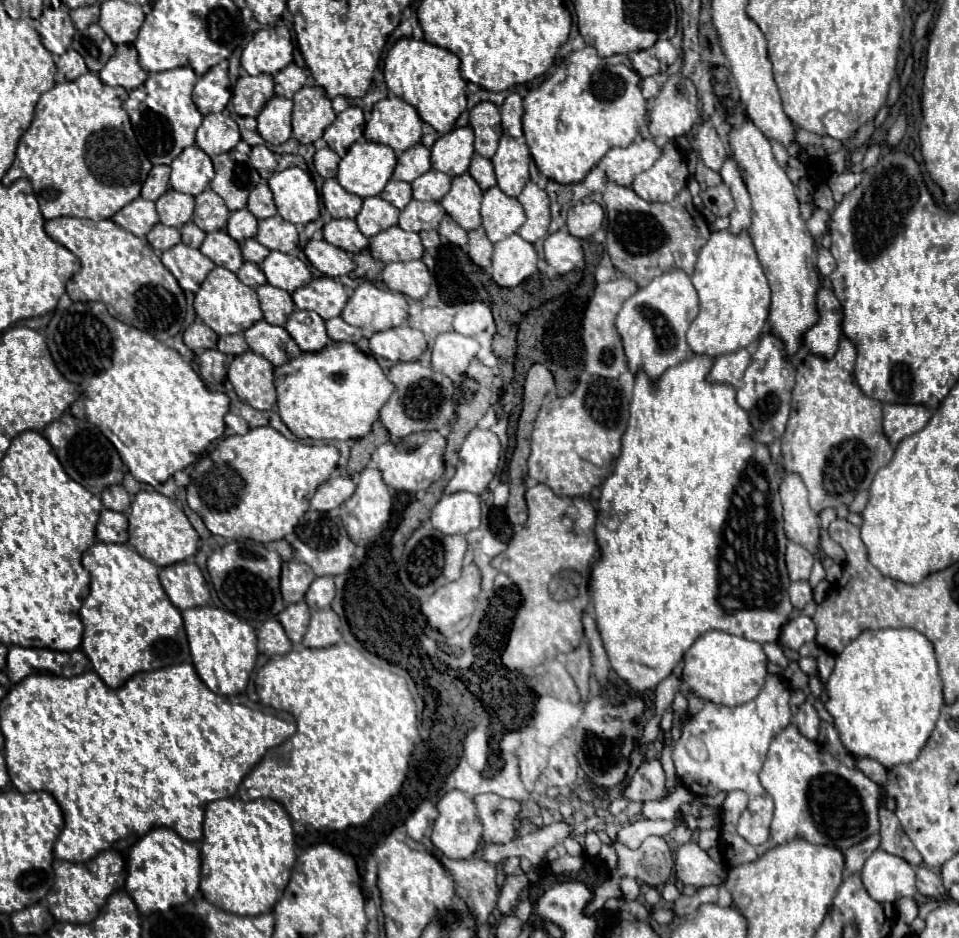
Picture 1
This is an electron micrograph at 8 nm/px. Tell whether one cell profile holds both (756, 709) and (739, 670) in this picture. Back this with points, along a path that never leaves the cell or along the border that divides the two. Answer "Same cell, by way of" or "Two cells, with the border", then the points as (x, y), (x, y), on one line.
Two cells, with the border (705, 701), (730, 707), (741, 706), (741, 704), (751, 702), (763, 690), (768, 674)

